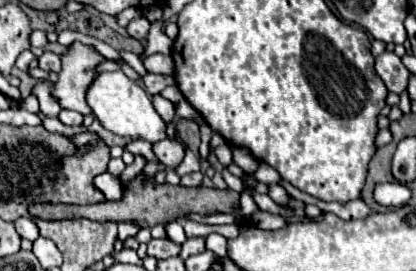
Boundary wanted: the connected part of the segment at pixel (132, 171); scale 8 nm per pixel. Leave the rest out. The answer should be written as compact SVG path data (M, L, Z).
M141 155L135 156L134 162L130 166L126 166L123 173L119 176L119 180L122 183L127 183L133 180L141 172L142 166L145 164L144 157Z

